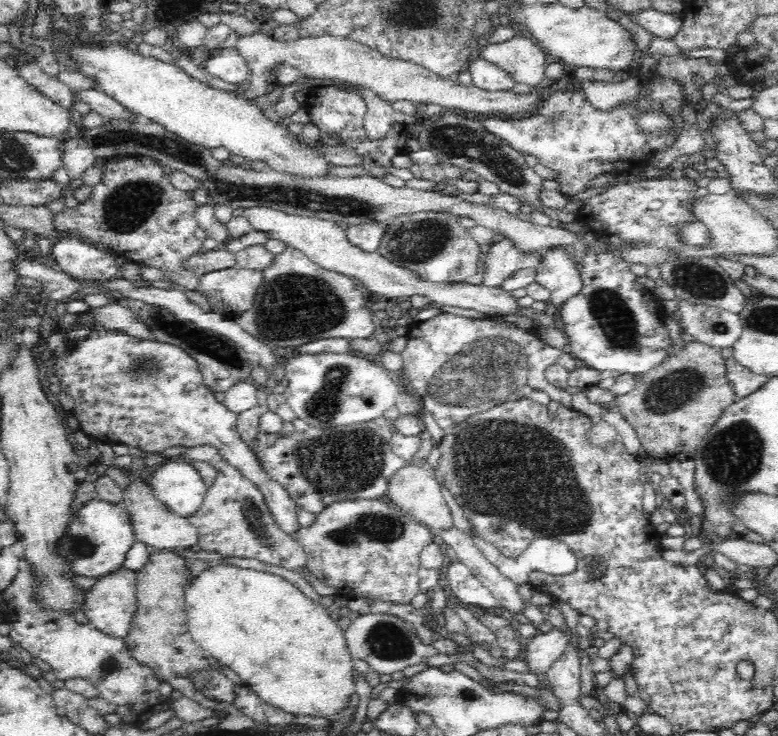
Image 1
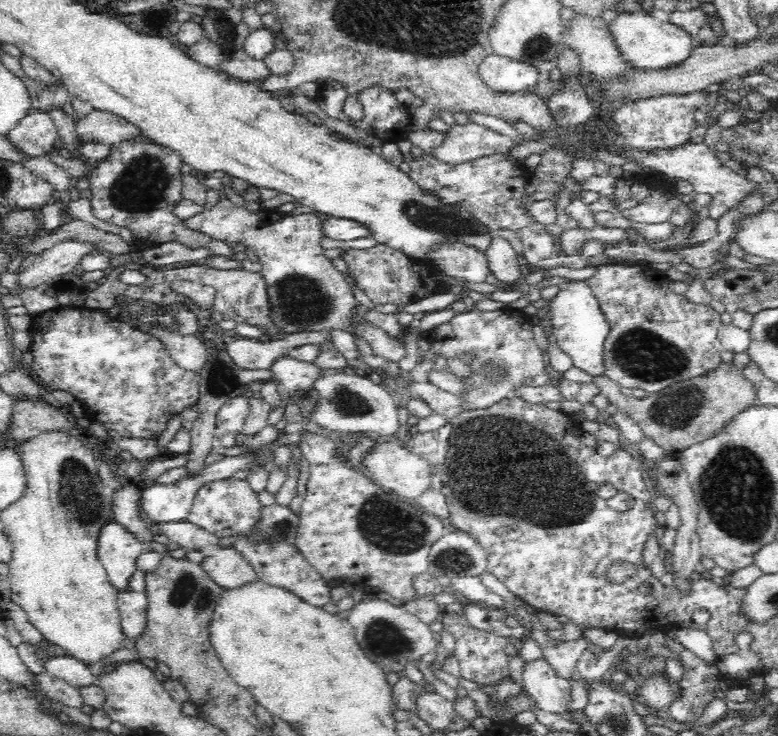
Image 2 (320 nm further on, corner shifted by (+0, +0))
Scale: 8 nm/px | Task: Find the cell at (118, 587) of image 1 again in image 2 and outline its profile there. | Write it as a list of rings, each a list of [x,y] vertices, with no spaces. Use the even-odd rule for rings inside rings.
[[[124,590],[117,594],[117,610],[120,615],[121,632],[135,639],[145,627],[147,596],[145,591]]]

